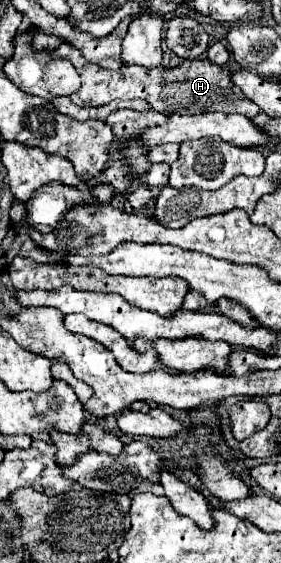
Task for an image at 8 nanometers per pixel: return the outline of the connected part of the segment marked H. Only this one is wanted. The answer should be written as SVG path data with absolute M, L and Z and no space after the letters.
M61 45L57 55L63 55L73 63L77 73L81 75L81 89L73 93L71 101L79 107L101 107L111 103L113 99L145 99L159 113L179 113L179 115L195 115L201 111L221 111L221 113L241 113L245 117L257 115L261 109L249 101L242 91L231 83L233 71L229 67L215 65L207 59L183 61L177 67L141 67L141 65L123 65L117 71L103 69L91 61L87 61L81 51L73 45Z

